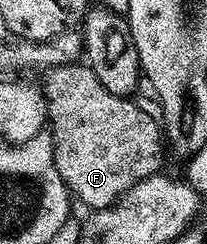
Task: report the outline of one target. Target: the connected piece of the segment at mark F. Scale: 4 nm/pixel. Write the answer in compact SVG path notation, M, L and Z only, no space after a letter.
M84 62L50 67L44 72L43 90L47 104L47 127L53 141L53 160L59 177L69 186L70 196L77 199L90 212L102 211L126 195L134 185L147 177L158 174L163 151L163 127L157 123L132 98L107 93L99 77Z

